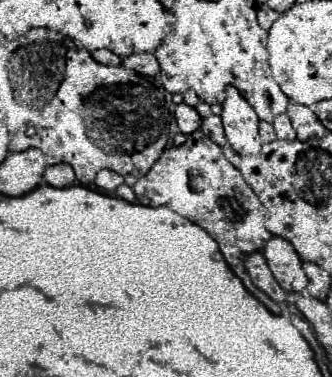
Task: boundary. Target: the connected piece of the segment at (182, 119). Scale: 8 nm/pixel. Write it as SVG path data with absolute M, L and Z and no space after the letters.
M185 103L177 105L175 119L177 119L179 133L183 133L183 135L191 135L191 133L195 133L201 127L201 117L197 115L197 111L193 107L189 107Z

